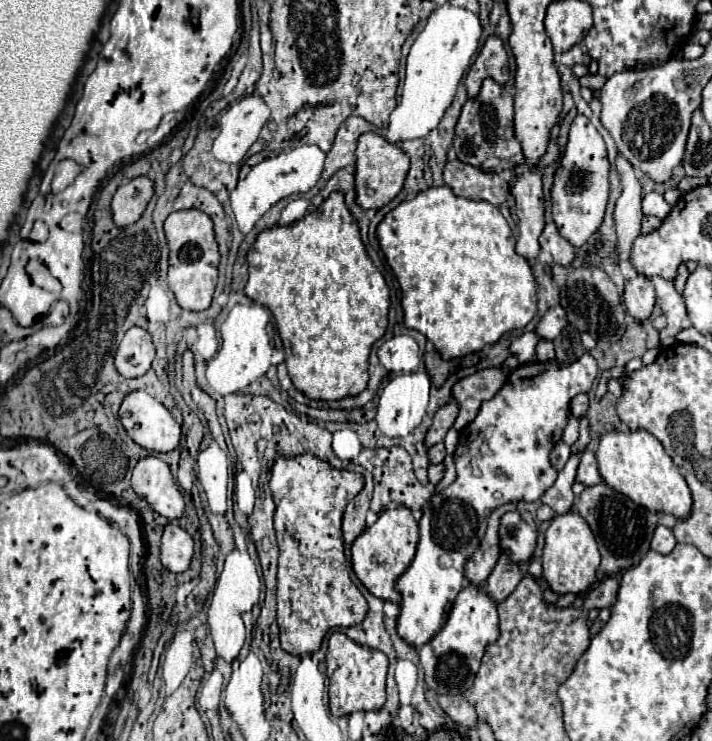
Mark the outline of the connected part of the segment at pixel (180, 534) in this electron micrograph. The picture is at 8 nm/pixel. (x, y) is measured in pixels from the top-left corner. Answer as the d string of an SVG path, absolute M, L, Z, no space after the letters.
M167 524L161 540L161 562L173 572L181 574L189 568L193 558L193 538L177 524Z

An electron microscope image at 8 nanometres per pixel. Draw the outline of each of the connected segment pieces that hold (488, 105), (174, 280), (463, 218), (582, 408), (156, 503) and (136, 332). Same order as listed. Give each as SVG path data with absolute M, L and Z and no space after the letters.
M487 78L483 80L481 92L475 98L469 98L465 102L465 106L461 108L459 122L455 126L453 150L457 154L457 160L471 164L475 168L481 168L483 172L513 170L517 164L525 162L521 144L515 138L513 96L505 86Z
M179 210L165 220L165 236L169 246L169 288L183 310L207 310L217 284L219 250L213 234L213 222L201 210Z
M449 186L429 188L421 194L417 194L413 200L405 200L397 208L393 208L377 226L377 238L379 238L381 250L385 252L387 264L393 268L393 272L399 280L401 292L403 292L401 306L403 306L403 314L405 314L405 326L419 330L437 348L437 352L443 356L443 360L467 356L467 354L481 350L487 344L495 344L503 334L517 330L517 328L525 328L531 322L531 318L537 314L537 296L535 296L537 288L535 288L535 278L531 274L531 266L529 266L529 262L525 262L525 258L521 258L515 252L515 236L513 236L507 220L503 218L499 208L489 202L473 202L469 198L459 198L453 194L453 190Z
M579 394L577 398L573 398L571 402L571 414L575 418L583 418L585 412L587 412L587 406L589 406L589 396L587 394Z
M147 456L137 462L137 466L133 468L131 486L149 502L149 506L157 514L169 520L177 520L183 516L183 496L171 476L169 466L157 456Z
M135 326L127 330L115 352L115 368L125 378L139 378L151 368L153 358L155 346L149 332Z

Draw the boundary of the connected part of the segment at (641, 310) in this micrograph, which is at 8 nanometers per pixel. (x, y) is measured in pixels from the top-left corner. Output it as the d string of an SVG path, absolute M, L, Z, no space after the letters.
M637 274L635 278L625 282L623 290L623 304L631 318L643 322L649 318L653 306L655 306L655 286L649 278L643 274Z

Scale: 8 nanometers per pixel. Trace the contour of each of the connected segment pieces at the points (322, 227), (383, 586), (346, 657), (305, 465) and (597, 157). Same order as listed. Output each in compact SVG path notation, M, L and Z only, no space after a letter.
M341 192L329 198L313 212L289 226L273 226L263 230L247 254L249 280L245 294L267 306L273 314L285 348L285 364L295 388L313 400L339 400L355 396L367 388L367 366L371 346L387 330L389 288L381 272L373 266L361 242L359 224L345 206Z
M393 506L385 508L377 522L369 528L365 528L351 546L351 564L357 578L363 582L363 586L377 598L399 602L401 596L395 590L395 580L409 568L415 548L419 542L419 526L413 518L411 510L405 506Z
M333 632L327 648L327 676L329 676L329 708L333 716L349 716L355 710L379 710L385 704L385 674L387 658L367 646L355 644L343 632Z
M313 454L295 458L279 456L271 466L269 488L275 500L275 532L279 544L277 574L277 622L281 628L281 648L289 654L313 654L323 636L335 626L357 626L369 606L347 570L341 536L341 518L349 500L365 486L359 472L333 468Z
M581 114L571 124L569 142L551 188L551 200L553 220L561 236L567 238L573 246L583 246L599 230L609 200L609 162L601 134Z

